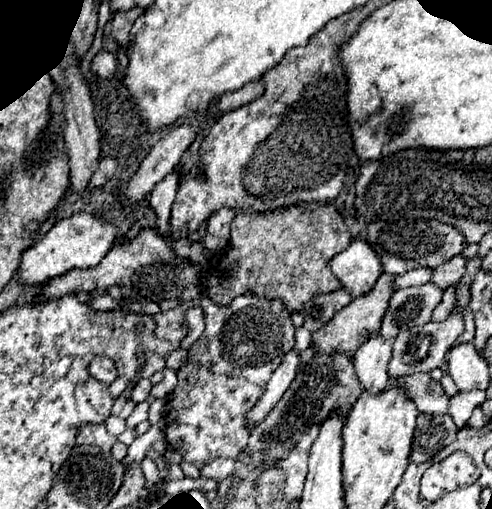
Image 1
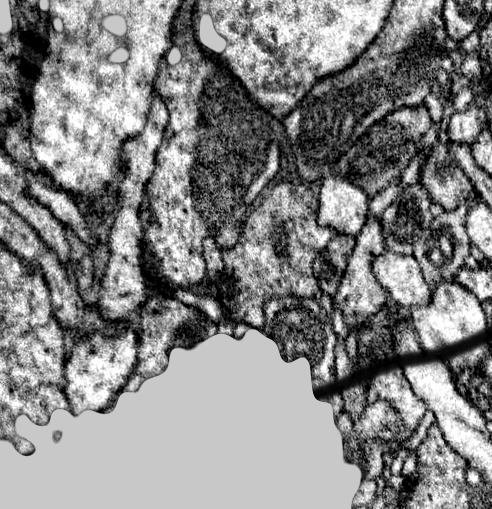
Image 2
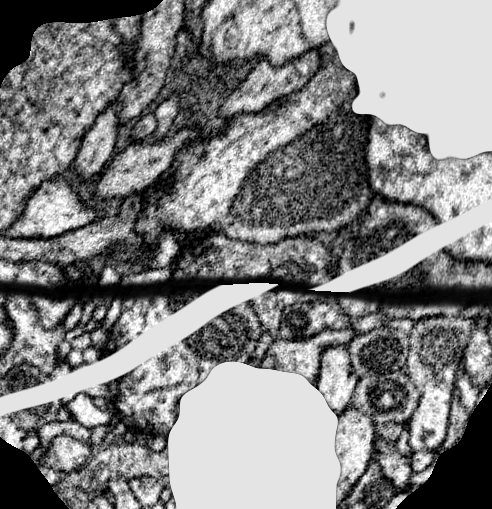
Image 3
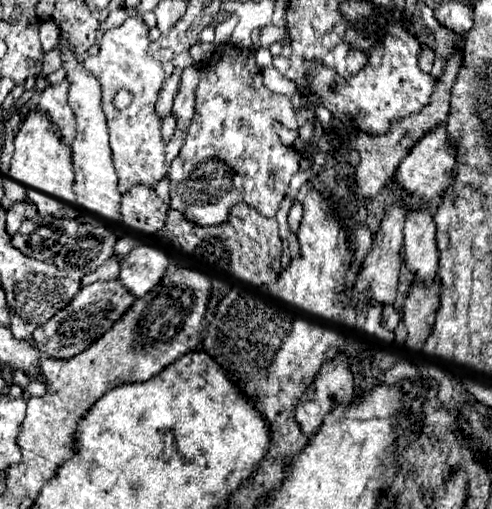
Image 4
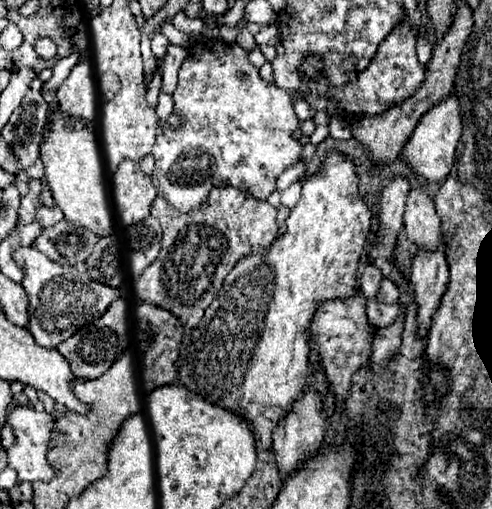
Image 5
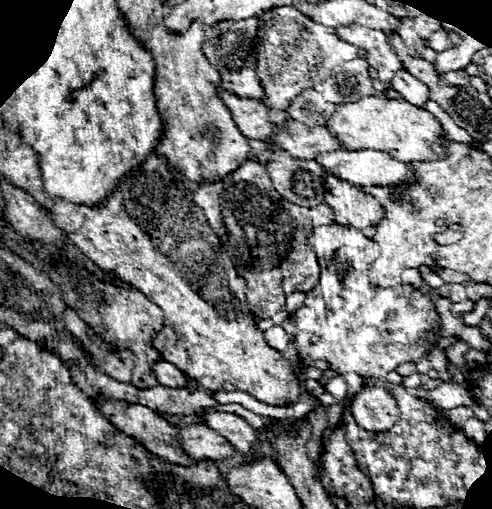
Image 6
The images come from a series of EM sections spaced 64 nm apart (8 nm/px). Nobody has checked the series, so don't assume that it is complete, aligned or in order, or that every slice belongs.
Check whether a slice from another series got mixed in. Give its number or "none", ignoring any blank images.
none

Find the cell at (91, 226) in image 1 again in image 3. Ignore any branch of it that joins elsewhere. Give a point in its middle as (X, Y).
(52, 210)

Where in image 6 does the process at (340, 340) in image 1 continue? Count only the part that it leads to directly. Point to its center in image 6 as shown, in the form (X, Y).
(356, 209)

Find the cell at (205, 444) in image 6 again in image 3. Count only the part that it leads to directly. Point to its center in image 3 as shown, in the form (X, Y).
(95, 152)

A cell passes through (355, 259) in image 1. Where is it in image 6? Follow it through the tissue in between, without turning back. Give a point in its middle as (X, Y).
(251, 122)

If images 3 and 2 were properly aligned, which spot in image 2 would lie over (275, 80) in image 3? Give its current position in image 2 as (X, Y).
(143, 137)

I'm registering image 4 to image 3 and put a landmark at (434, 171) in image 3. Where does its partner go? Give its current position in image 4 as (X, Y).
(154, 411)

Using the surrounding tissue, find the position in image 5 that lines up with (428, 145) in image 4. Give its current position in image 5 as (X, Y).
(427, 136)

